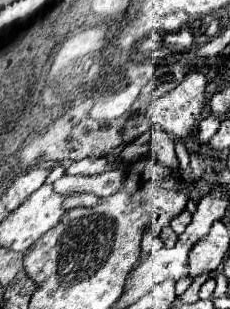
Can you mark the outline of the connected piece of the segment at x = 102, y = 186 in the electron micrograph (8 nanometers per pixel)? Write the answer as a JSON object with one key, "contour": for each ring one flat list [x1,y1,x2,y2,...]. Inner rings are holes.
{"contour":[[121,170,101,172,95,176,61,176,53,182,53,188,57,188,57,194,69,194,69,190,81,190,81,192,93,192,95,196,111,196,119,190,123,182]]}

